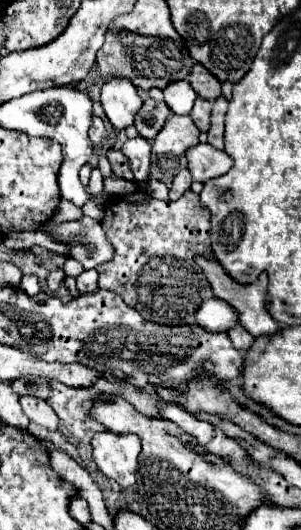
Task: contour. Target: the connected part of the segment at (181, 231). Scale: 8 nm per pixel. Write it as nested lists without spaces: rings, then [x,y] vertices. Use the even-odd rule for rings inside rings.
[[[136,190],[126,196],[112,196],[110,204],[104,206],[102,224],[104,224],[108,240],[116,248],[116,254],[106,266],[98,266],[98,286],[100,288],[120,294],[126,300],[126,304],[130,304],[146,320],[156,322],[156,324],[166,324],[166,326],[198,324],[210,332],[228,332],[236,324],[236,310],[228,302],[222,302],[214,296],[206,276],[202,274],[202,270],[196,264],[196,256],[208,256],[208,252],[210,252],[210,214],[200,206],[198,194],[188,190],[176,202],[160,202],[160,200],[144,194],[144,190]],[[144,268],[150,268],[148,280],[144,278]],[[206,302],[210,306],[216,306],[216,310],[218,310],[216,316],[220,316],[220,324],[208,324],[204,320],[204,304]]]

